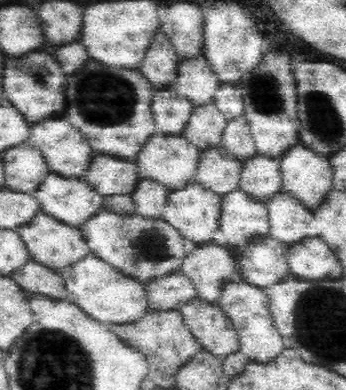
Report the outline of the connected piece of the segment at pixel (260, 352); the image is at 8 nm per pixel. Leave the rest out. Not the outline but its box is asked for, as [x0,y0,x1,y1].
[217,281,284,364]

